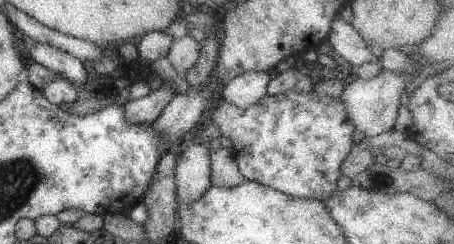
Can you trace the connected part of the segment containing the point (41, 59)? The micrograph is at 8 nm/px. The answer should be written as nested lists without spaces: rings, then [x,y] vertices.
[[[36,43],[35,46],[27,48],[28,54],[35,63],[59,74],[61,78],[72,82],[74,86],[81,86],[85,82],[85,70],[81,65],[82,62],[69,53]]]

